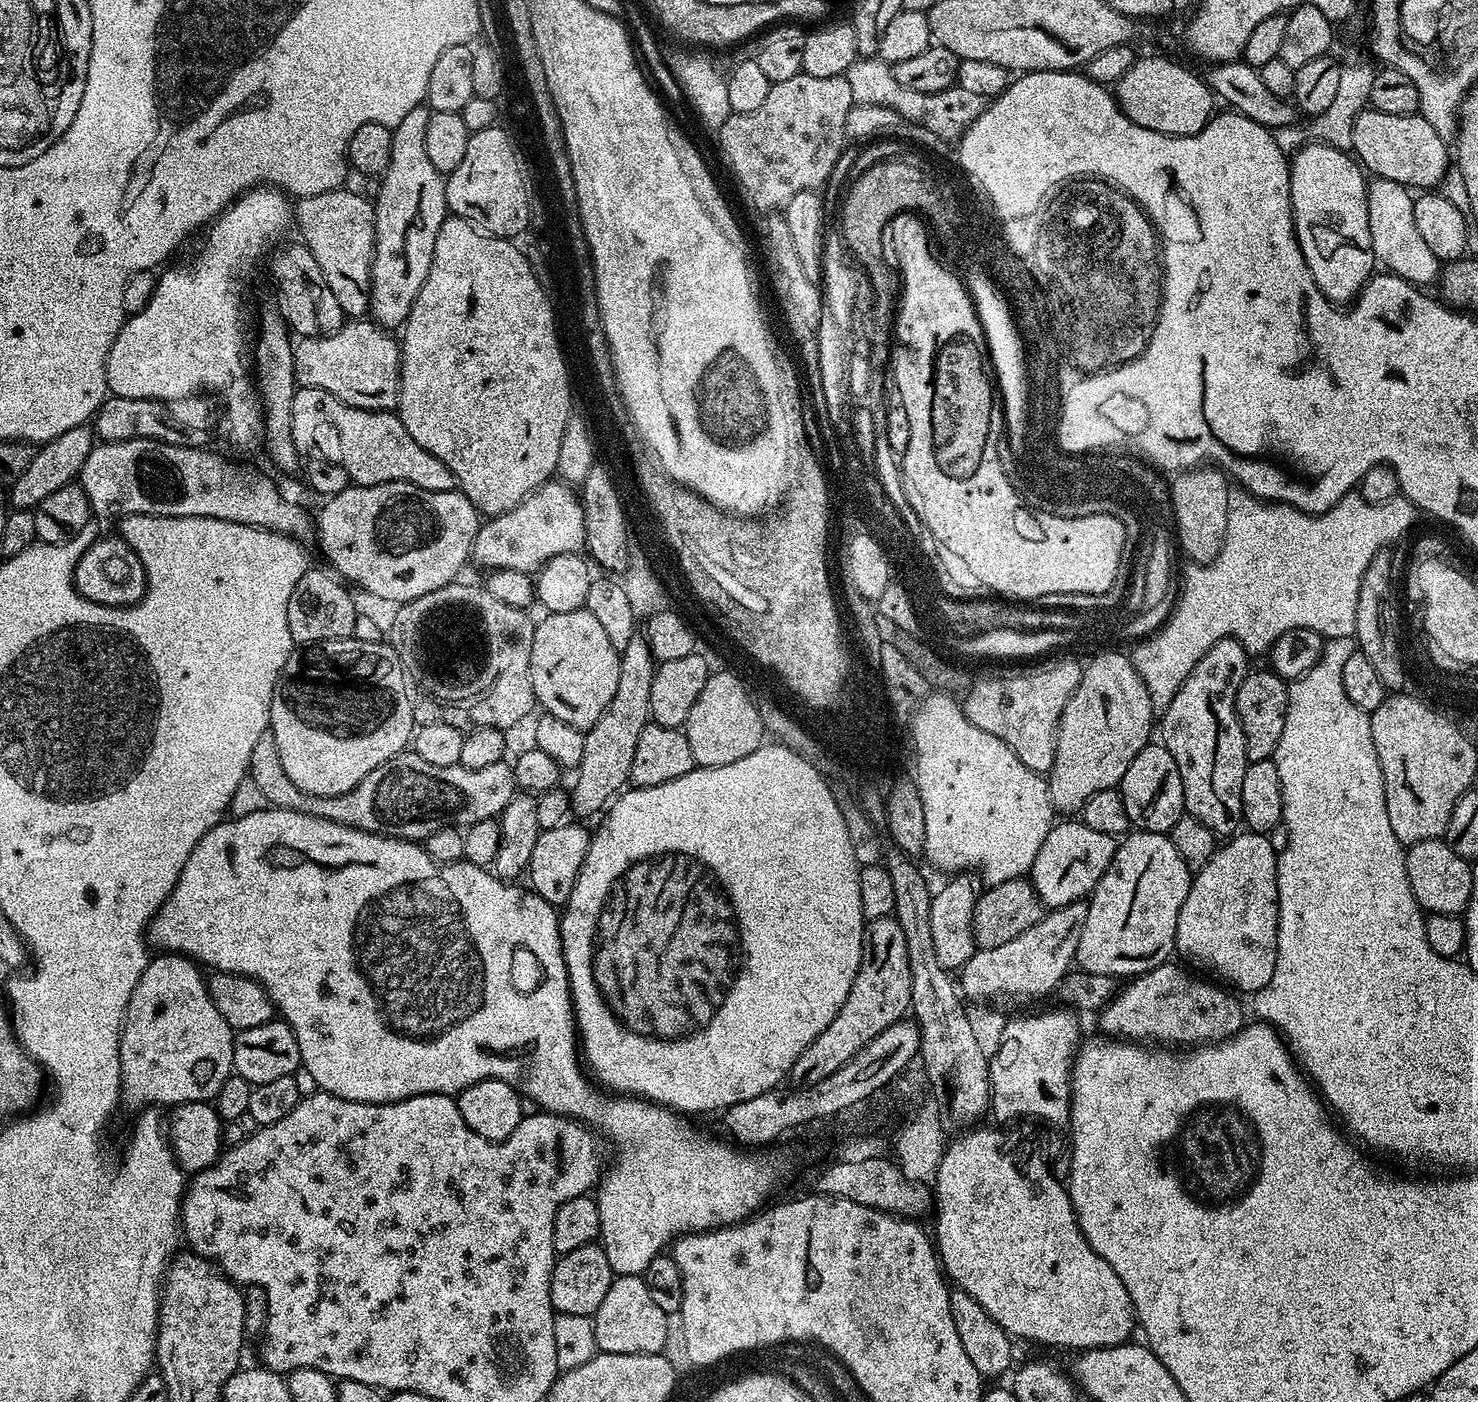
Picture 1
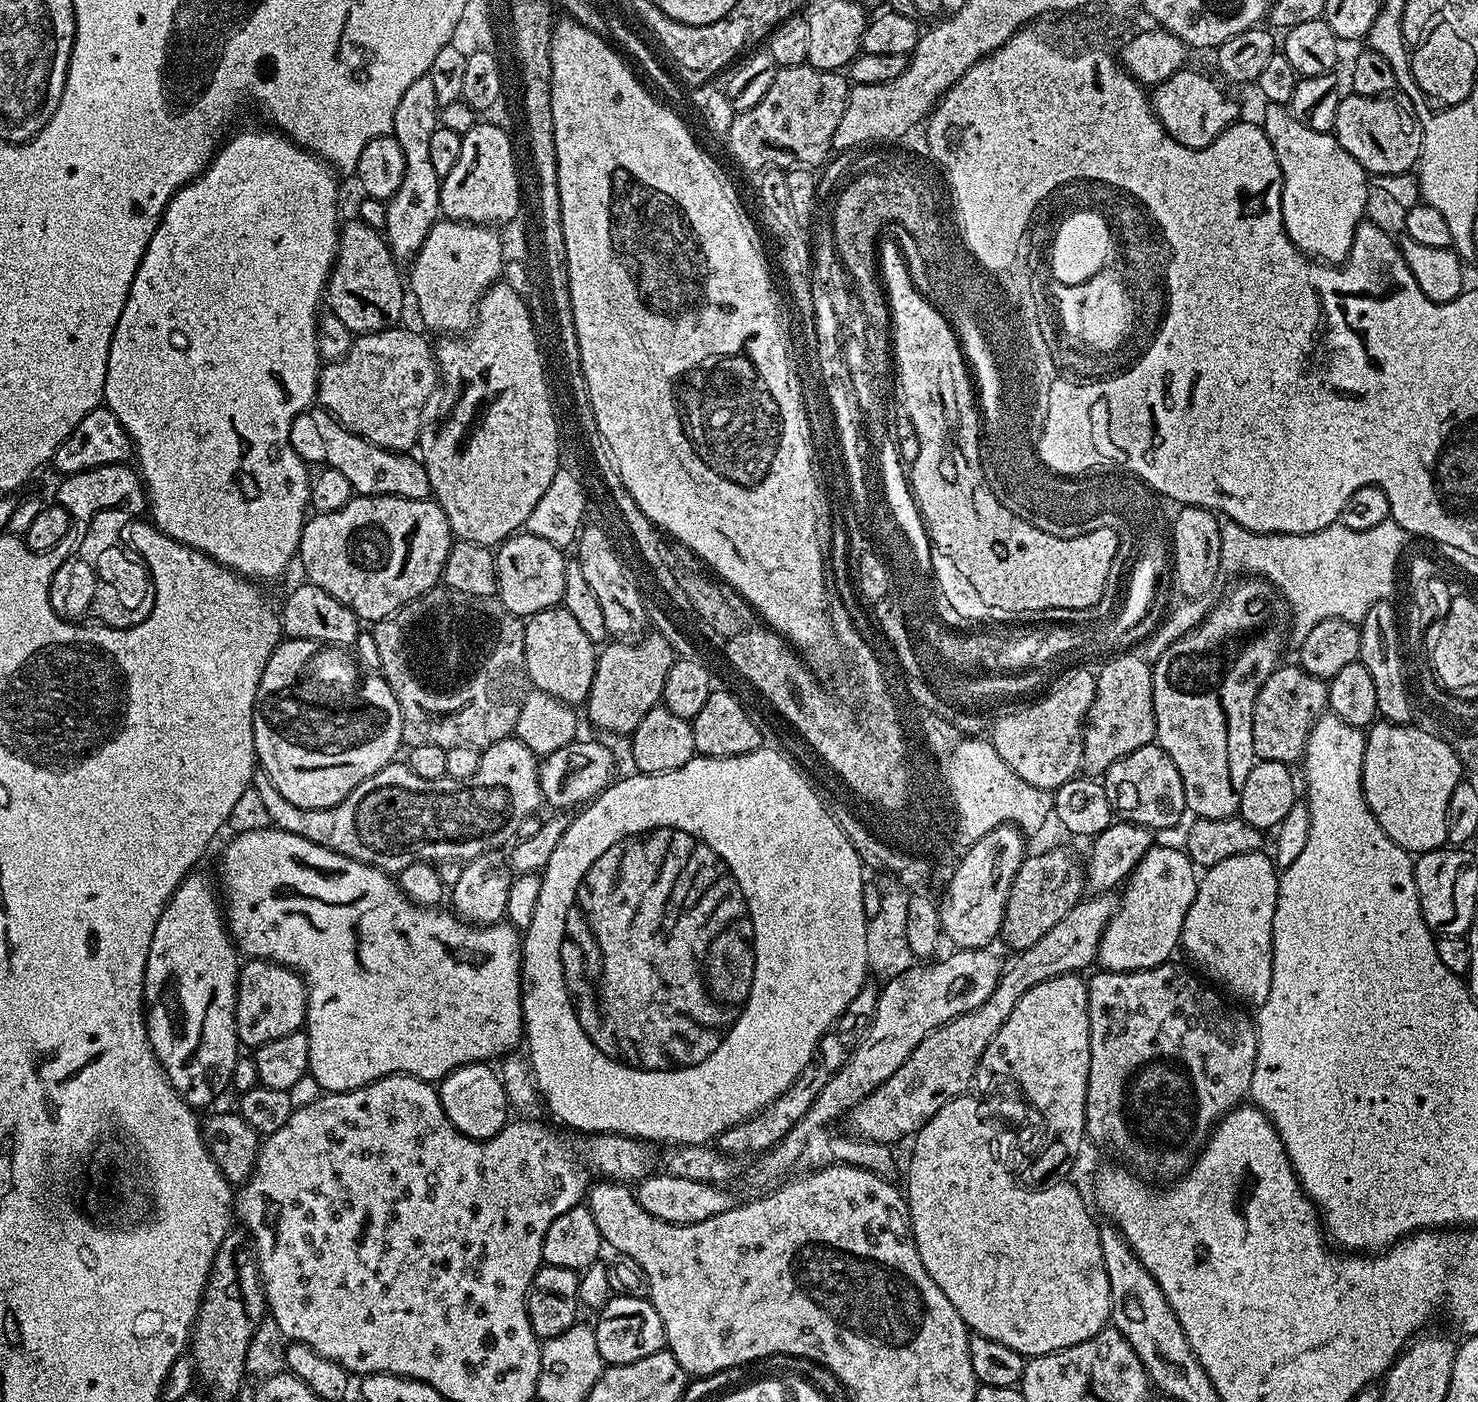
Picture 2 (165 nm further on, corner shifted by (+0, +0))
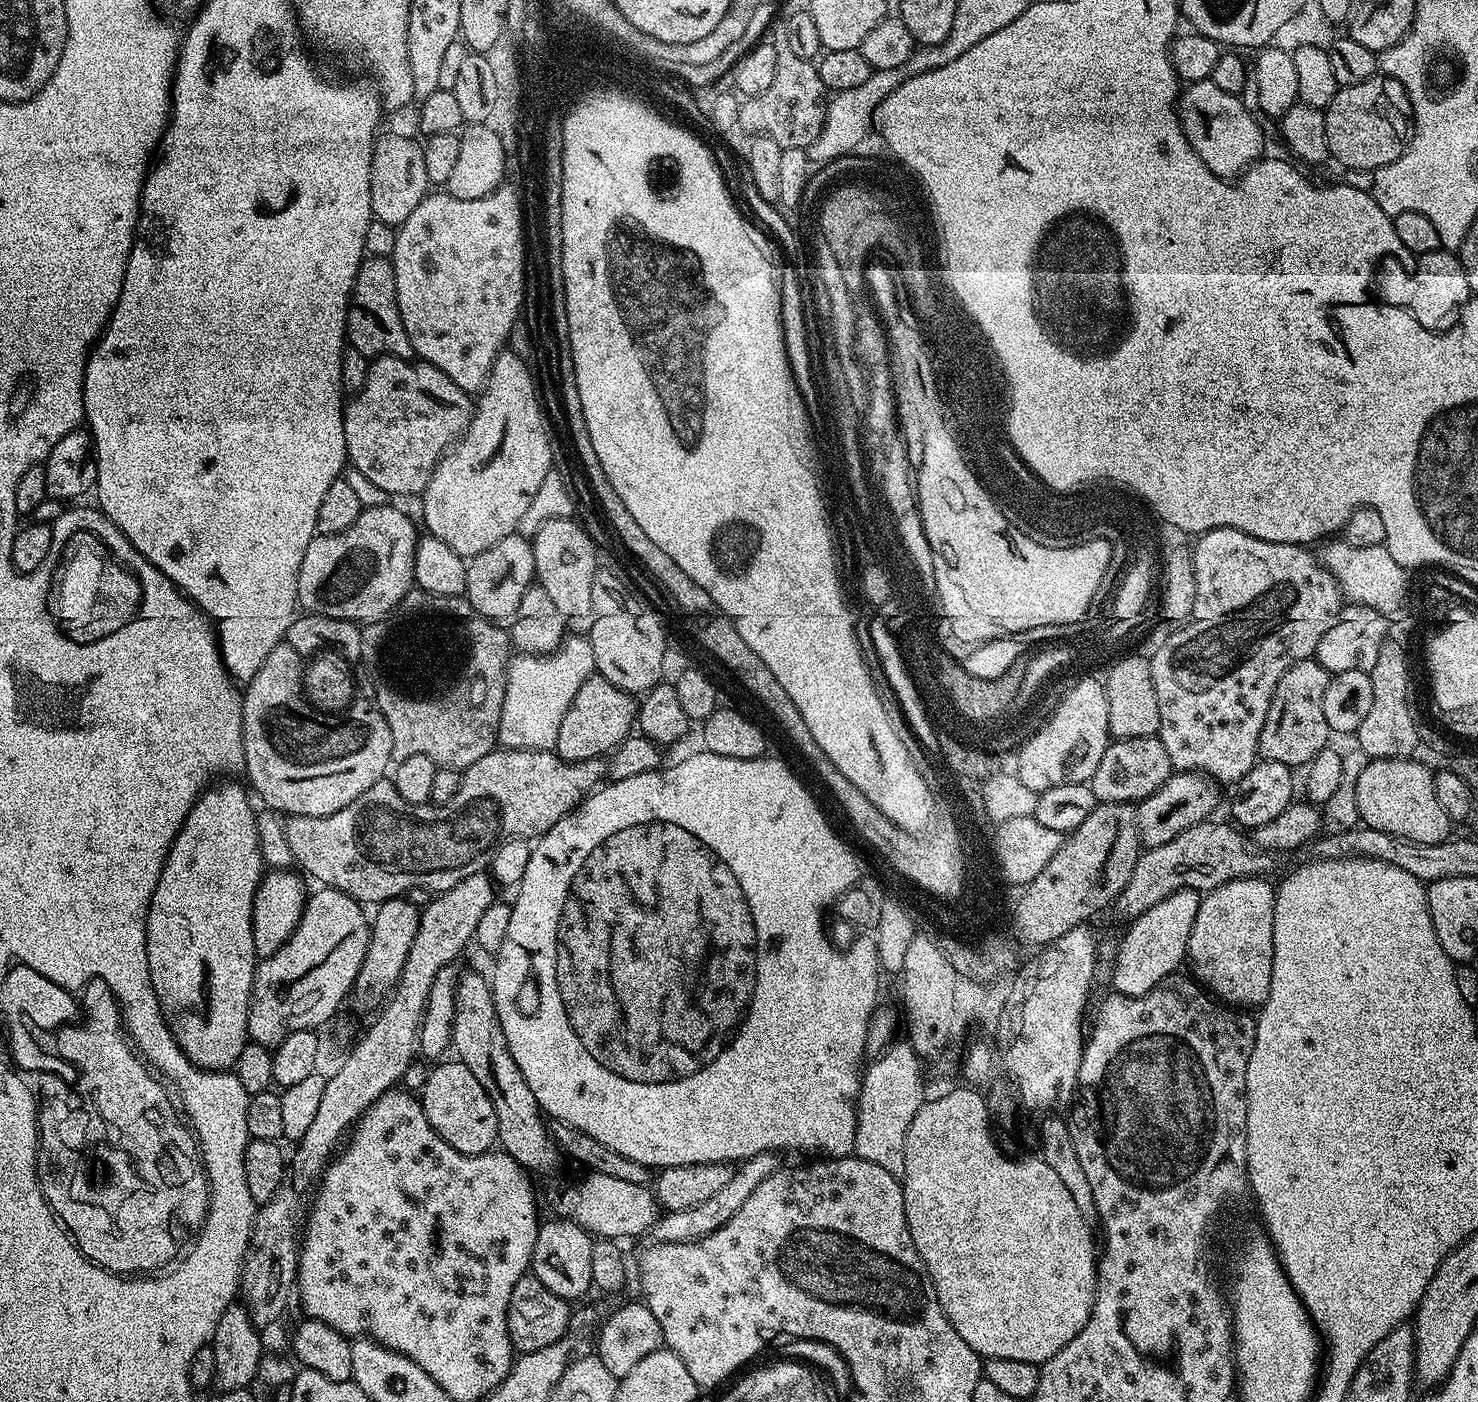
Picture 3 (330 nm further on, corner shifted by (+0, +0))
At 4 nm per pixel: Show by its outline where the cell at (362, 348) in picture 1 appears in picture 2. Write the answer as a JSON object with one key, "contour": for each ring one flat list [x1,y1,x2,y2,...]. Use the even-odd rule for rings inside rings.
{"contour":[[397,326,394,328,387,328,381,332,366,332,357,335,353,339,350,350,340,360,334,360,325,363,320,369,320,381,316,387,316,400,325,408,325,413,331,414,337,424,341,424,344,428,348,429,355,436,360,436,366,442,370,442,379,448,385,448,391,452,403,452,405,454,411,453,417,447,420,433,422,431,422,423,420,419,424,416,424,407,428,404,428,399,436,392,436,360,438,361,437,353,434,348,428,345,429,337,427,335,419,336,416,332,411,332,410,329,404,328,405,326]]}

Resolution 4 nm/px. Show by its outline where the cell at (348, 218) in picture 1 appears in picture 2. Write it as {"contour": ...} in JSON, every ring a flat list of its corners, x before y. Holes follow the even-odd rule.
{"contour":[[352,218,348,225,340,228,340,241,336,247,336,261,332,263,332,272,328,275,326,304,332,313,353,334,381,332,387,328,397,327,404,316,404,300,406,304,406,284,402,272,396,269,397,257,388,248,387,239,379,231]]}

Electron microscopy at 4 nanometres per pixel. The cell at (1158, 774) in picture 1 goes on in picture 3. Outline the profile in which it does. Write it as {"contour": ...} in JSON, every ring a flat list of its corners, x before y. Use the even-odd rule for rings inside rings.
{"contour":[[1159,735,1146,738,1113,739,1098,762,1091,778,1092,789,1097,801,1105,804,1131,804,1150,798,1170,777,1174,769,1166,746,1162,746]]}

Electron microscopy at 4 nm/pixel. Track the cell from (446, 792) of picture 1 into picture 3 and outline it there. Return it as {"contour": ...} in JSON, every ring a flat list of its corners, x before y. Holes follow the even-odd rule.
{"contour":[[500,746,486,754,486,758,478,758,474,766,463,769,458,794,450,802,439,806,431,802,411,804,398,794,391,779,385,778,374,782,370,790,362,790,350,806,342,806,334,814,284,816,284,833,286,842,290,842,293,861,301,864,317,880,317,885,338,890,362,906,379,906,386,900,403,897,412,887,424,887,432,894,439,894,462,882,462,878,485,871,497,844,506,840,531,841,543,836,587,800,609,772,609,765,601,758,570,764,552,750,535,752]]}

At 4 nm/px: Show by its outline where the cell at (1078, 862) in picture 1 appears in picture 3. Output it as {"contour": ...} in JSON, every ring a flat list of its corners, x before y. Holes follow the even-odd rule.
{"contour":[[1176,772,1154,794,1150,794,1150,798,1135,805,1141,845,1144,848,1162,846,1162,842,1178,838,1182,830,1205,823,1211,817,1208,815,1220,804,1220,792,1221,785,1202,772]]}

